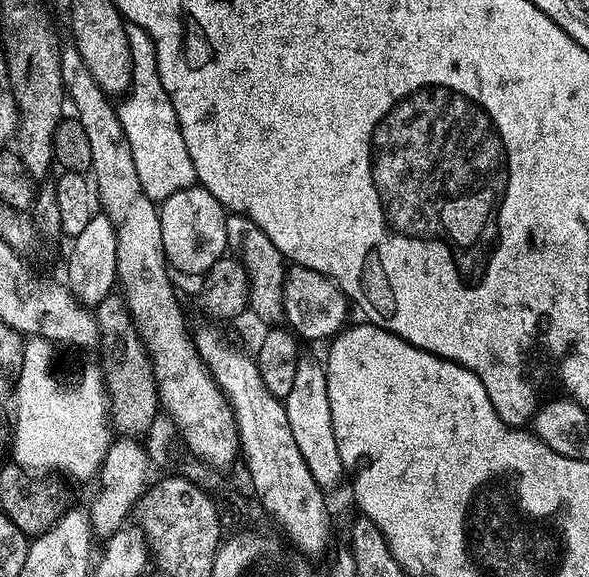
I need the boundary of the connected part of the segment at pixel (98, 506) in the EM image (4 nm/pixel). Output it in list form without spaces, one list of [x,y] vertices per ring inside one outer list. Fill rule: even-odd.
[[[121,435],[109,444],[107,455],[104,457],[104,463],[97,476],[99,487],[95,493],[95,499],[87,509],[96,536],[108,537],[122,528],[126,522],[125,517],[132,514],[133,508],[150,484],[149,461],[151,462],[151,457],[144,444],[137,441],[140,440],[134,436]]]

